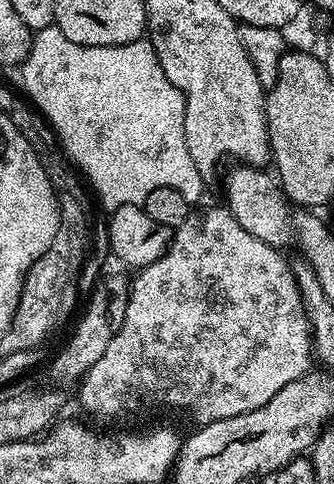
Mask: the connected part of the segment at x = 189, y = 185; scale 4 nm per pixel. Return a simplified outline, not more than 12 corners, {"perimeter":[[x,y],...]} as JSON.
{"perimeter":[[34,33],[25,95],[109,210],[207,188],[148,39]]}

